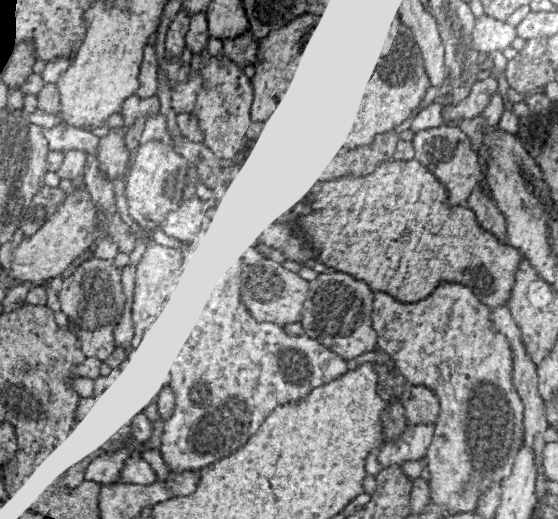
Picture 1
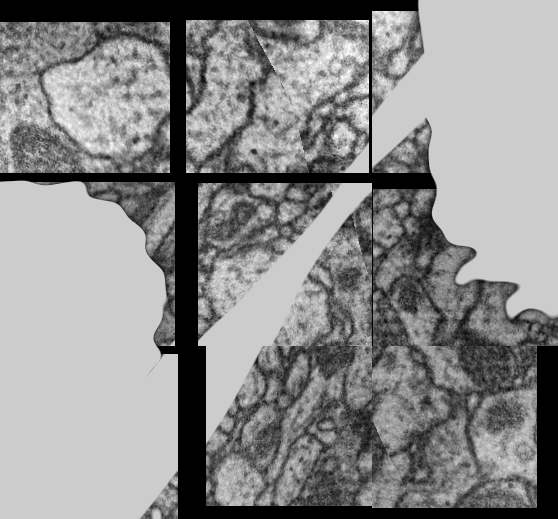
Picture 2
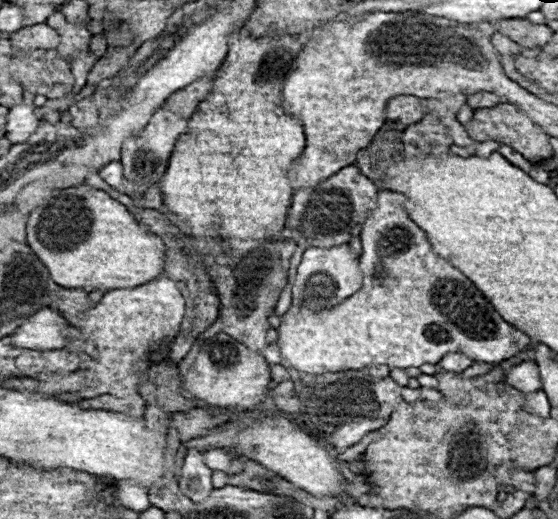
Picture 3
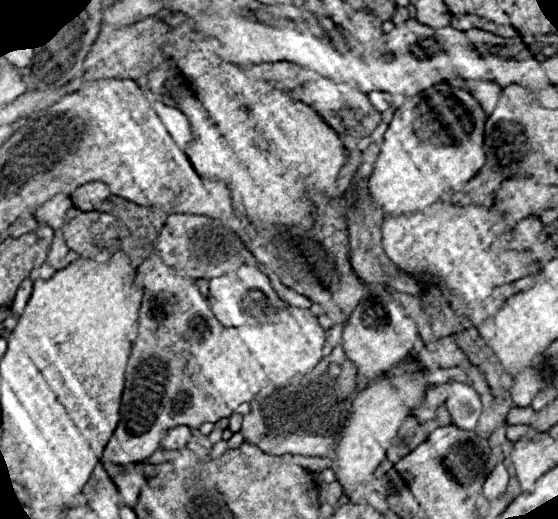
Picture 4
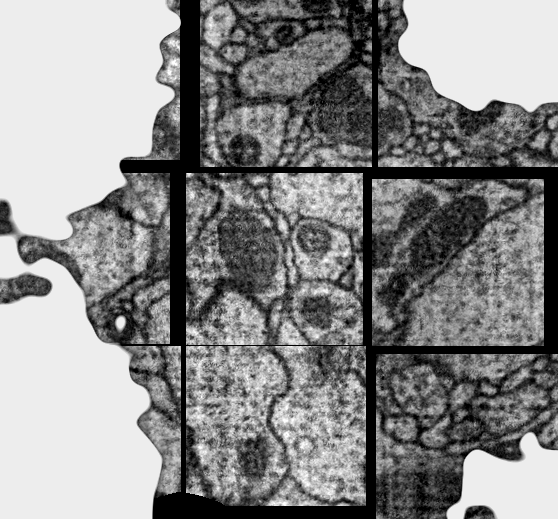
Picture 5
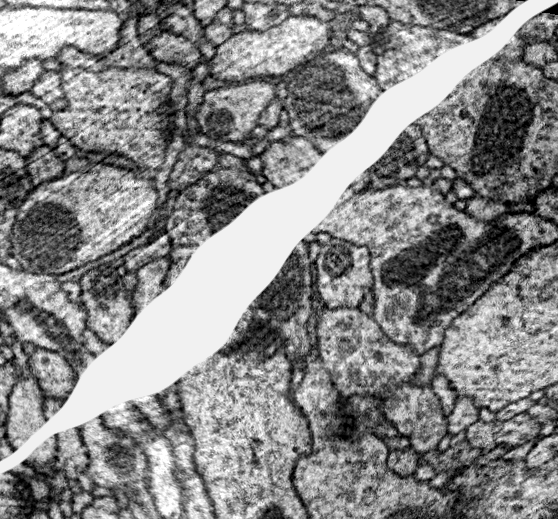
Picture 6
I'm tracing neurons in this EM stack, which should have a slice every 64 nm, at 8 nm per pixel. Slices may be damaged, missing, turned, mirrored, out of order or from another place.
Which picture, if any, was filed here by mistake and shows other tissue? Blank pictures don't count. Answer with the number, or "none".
2

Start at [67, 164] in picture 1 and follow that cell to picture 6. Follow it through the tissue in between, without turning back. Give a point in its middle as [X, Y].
[216, 32]

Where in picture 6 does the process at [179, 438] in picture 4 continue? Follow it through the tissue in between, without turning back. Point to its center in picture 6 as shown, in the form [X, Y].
[482, 208]

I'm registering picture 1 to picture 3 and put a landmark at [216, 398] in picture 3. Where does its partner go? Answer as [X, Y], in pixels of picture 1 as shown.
[133, 172]

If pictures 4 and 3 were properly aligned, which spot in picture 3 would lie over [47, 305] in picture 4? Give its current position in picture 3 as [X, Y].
[501, 180]

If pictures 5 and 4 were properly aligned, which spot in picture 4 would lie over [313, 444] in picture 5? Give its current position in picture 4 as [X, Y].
[132, 120]

